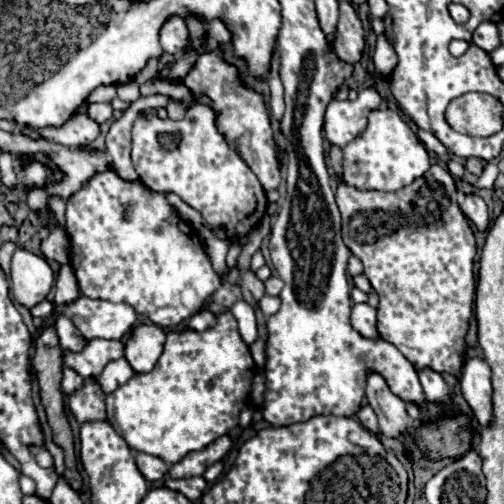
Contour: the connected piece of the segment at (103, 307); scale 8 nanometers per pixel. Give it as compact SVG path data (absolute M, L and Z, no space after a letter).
M79 296L79 300L67 304L65 312L87 340L121 340L137 322L137 312L129 304L93 300L87 296Z

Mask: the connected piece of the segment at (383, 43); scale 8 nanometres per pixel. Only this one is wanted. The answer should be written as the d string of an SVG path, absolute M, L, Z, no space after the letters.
M385 34L377 36L377 48L373 54L373 64L375 64L375 74L383 80L389 78L393 68L397 66L397 52Z

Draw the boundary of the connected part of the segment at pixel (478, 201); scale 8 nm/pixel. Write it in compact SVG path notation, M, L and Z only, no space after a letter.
M467 194L461 204L461 210L479 230L487 228L489 216L487 216L487 204L483 202L483 198L479 198L477 194Z

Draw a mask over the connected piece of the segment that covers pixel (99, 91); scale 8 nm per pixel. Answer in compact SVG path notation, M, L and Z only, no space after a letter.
M109 84L109 86L99 86L89 94L89 102L111 102L117 96L117 86Z

